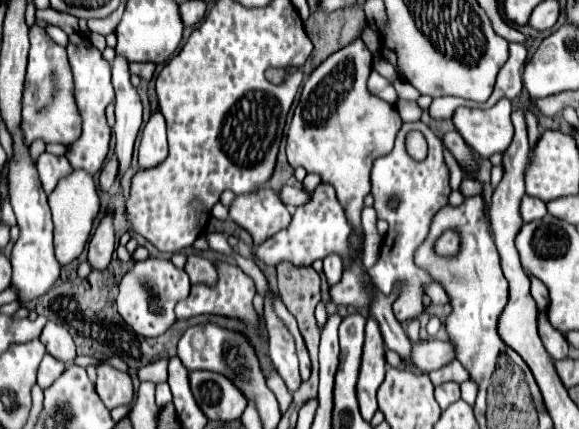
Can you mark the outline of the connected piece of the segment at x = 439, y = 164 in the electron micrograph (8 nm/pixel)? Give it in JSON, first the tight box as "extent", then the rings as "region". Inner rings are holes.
{"extent":[368,122,452,322],"region":[[[422,122],[404,124],[398,132],[394,150],[390,154],[378,158],[374,162],[374,168],[372,168],[374,208],[378,212],[378,218],[384,218],[388,222],[388,232],[382,240],[378,262],[368,270],[370,280],[374,282],[374,286],[382,294],[390,294],[392,284],[396,284],[398,280],[406,282],[406,290],[392,304],[392,310],[394,310],[394,316],[398,318],[398,322],[414,320],[426,308],[424,302],[422,302],[422,298],[426,296],[424,288],[430,286],[434,282],[434,278],[430,278],[430,274],[426,274],[426,270],[422,270],[414,264],[412,254],[424,242],[424,238],[428,234],[428,228],[430,228],[430,222],[432,222],[432,216],[444,204],[448,204],[450,192],[452,192],[452,188],[450,188],[450,170],[448,170],[448,166],[444,162],[444,156],[442,156],[440,138]],[[412,130],[422,132],[426,142],[428,142],[428,158],[422,160],[422,162],[410,158],[410,154],[406,152],[406,134],[412,132]],[[392,198],[398,200],[396,206],[390,206]]]}

